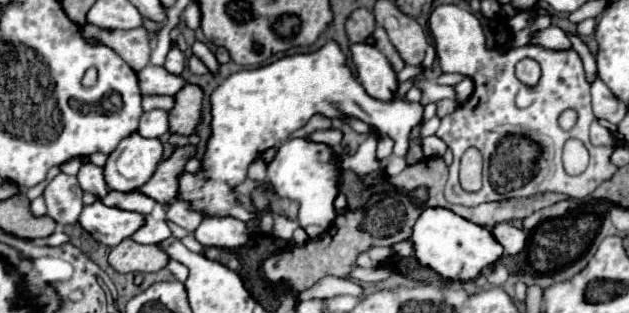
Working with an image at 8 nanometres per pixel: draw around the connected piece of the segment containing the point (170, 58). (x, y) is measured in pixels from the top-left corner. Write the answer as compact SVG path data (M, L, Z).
M171 43L171 49L167 53L167 59L165 59L165 65L163 65L169 73L173 75L181 75L183 67L185 67L185 57L181 53L181 49L177 47L177 43Z

